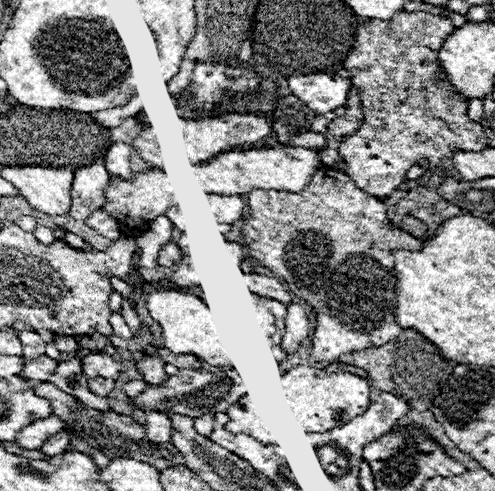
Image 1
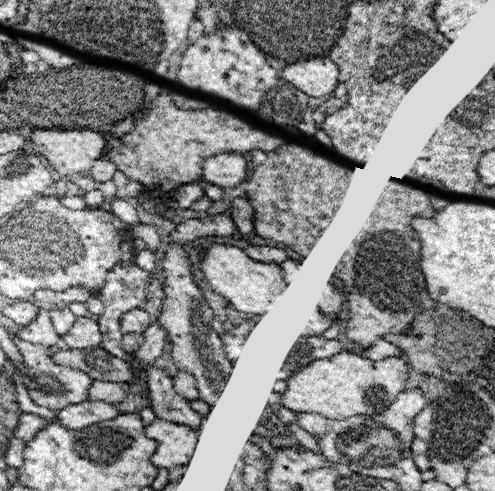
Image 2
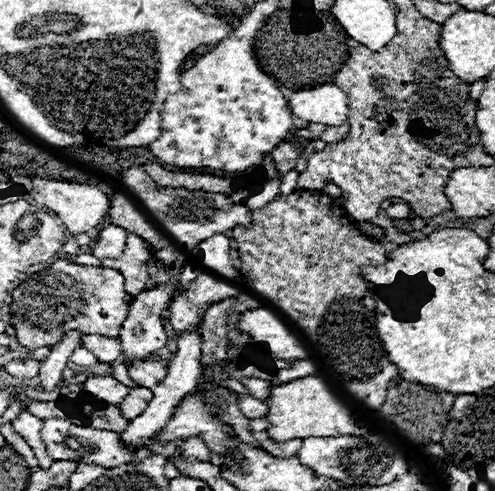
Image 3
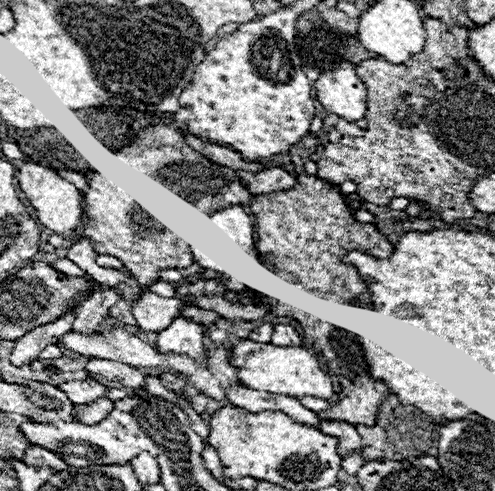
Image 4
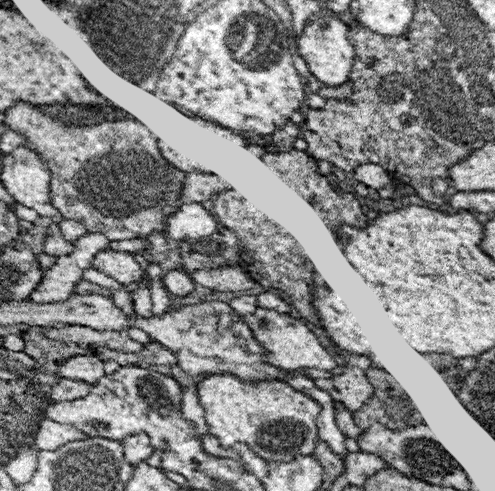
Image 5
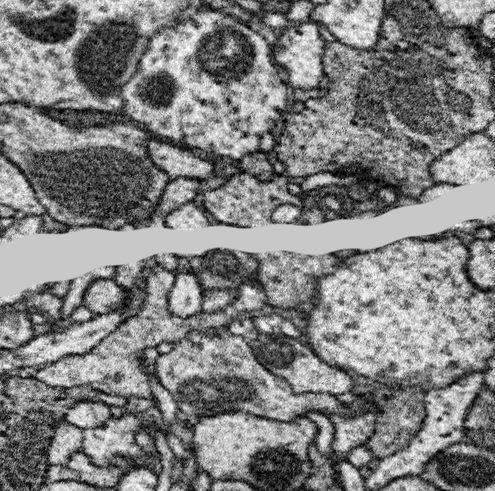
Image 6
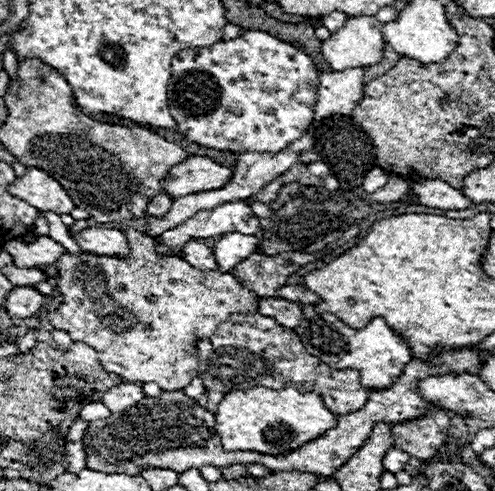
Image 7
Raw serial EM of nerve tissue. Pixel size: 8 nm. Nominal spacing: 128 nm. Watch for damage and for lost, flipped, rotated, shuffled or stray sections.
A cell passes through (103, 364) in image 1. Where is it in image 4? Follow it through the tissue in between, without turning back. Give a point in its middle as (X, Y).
(130, 377)

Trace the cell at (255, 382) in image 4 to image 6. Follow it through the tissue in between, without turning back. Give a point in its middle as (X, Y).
(287, 357)

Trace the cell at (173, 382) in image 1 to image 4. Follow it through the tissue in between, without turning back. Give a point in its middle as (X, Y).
(350, 442)

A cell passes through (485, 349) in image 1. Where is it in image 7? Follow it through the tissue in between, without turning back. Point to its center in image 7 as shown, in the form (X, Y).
(423, 273)

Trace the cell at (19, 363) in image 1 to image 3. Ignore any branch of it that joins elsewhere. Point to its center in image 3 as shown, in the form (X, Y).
(50, 372)

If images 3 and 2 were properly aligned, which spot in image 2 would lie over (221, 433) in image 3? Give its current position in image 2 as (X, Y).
(201, 378)

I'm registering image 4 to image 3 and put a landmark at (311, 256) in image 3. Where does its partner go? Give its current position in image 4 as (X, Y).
(325, 244)

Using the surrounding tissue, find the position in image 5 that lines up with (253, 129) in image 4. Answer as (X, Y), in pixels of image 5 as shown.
(238, 105)

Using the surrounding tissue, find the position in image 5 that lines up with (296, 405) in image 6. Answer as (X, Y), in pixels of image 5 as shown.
(293, 380)

